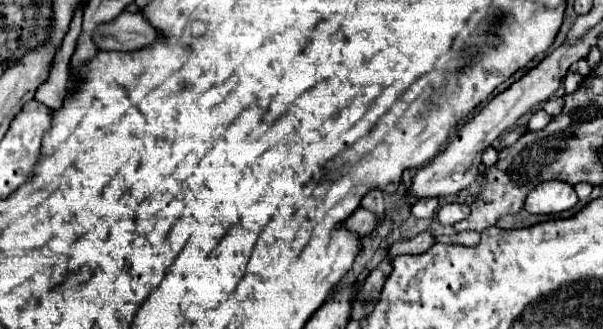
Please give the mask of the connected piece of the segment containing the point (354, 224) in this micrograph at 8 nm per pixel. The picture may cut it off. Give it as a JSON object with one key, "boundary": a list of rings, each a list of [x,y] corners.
{"boundary":[[[359,207],[349,219],[343,221],[343,227],[349,231],[355,231],[359,237],[365,237],[365,235],[371,235],[377,227],[381,225],[381,219],[377,215],[371,215],[369,209],[365,207]]]}

